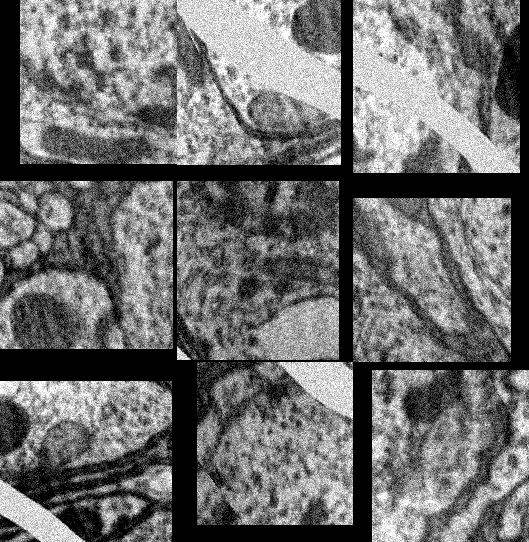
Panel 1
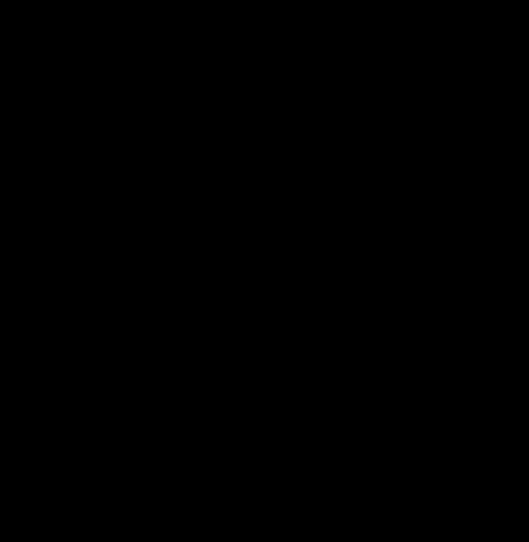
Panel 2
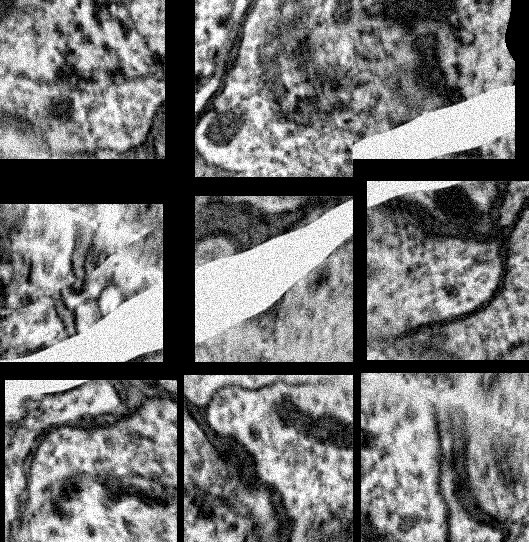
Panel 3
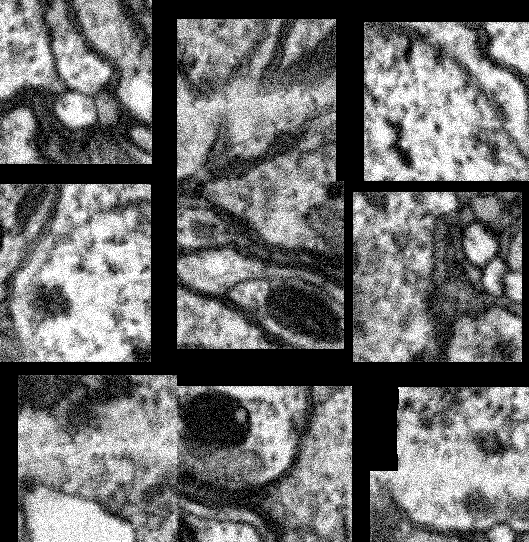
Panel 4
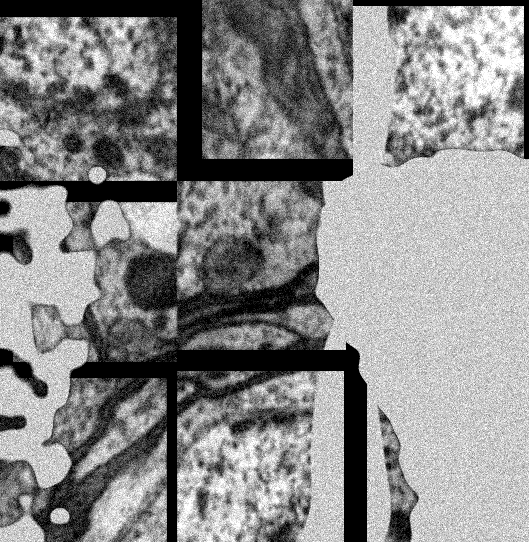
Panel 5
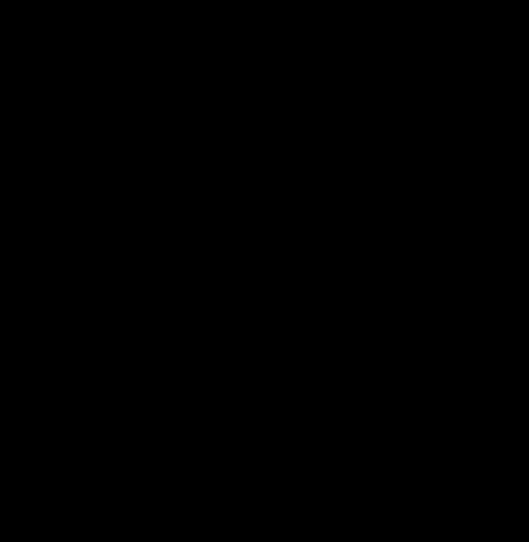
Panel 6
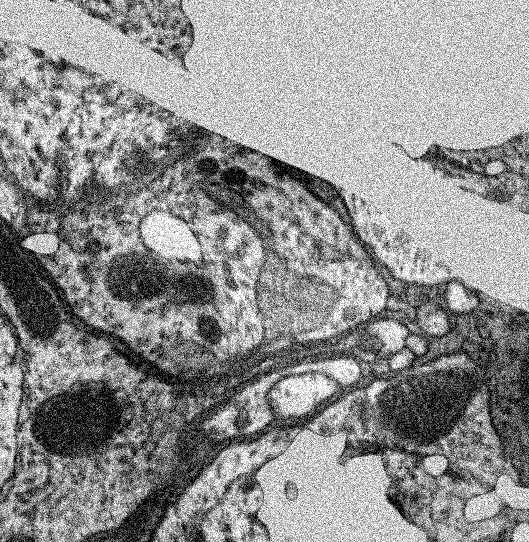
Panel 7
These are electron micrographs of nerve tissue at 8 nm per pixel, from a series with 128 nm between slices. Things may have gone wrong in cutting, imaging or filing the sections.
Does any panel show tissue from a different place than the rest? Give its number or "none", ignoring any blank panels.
none

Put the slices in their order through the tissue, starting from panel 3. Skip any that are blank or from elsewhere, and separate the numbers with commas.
3, 4, 1, 5, 7

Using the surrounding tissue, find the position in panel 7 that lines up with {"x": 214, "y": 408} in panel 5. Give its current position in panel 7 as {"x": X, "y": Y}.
{"x": 264, "y": 454}

